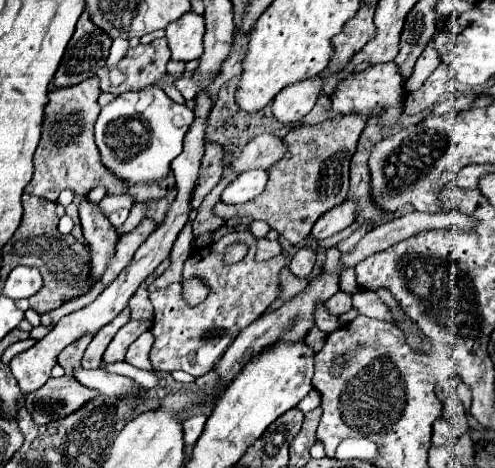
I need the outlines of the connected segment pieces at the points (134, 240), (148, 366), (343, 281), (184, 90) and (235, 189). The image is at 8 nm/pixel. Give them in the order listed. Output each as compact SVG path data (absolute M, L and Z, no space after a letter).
M142 219L140 225L138 225L134 231L126 233L126 235L122 235L122 237L118 239L116 251L114 251L112 259L108 261L108 267L106 267L106 271L104 271L102 279L100 279L104 285L110 285L110 283L118 277L118 273L132 261L136 249L144 243L144 239L148 239L148 235L150 235L154 229L156 229L156 223L154 223L152 219Z
M146 331L138 337L136 343L132 343L132 347L128 349L126 353L126 363L138 367L138 369L146 369L146 371L154 371L150 359L148 359L148 353L150 353L150 347L152 347L152 333Z
M346 269L340 277L340 289L346 291L346 293L356 293L360 287L356 287L356 275L354 275L354 269Z
M188 77L178 79L176 81L176 87L184 95L184 99L194 99L200 93L200 89L202 89L202 85L196 79L188 79Z
M248 171L240 173L228 187L222 191L222 201L228 205L240 205L252 201L264 191L266 171Z

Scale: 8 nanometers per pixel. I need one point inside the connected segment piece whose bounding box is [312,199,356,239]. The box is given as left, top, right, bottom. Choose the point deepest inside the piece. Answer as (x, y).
(335, 220)

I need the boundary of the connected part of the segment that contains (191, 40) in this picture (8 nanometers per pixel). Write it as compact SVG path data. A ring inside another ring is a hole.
M194 11L180 17L166 27L166 39L170 49L172 61L194 61L202 57L204 51L204 17L196 15Z

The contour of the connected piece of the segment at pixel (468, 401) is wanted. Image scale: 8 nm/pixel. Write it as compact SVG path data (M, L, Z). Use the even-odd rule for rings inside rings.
M461 383L456 388L455 392L463 404L465 411L469 412L472 404L472 392L470 388L466 384Z

